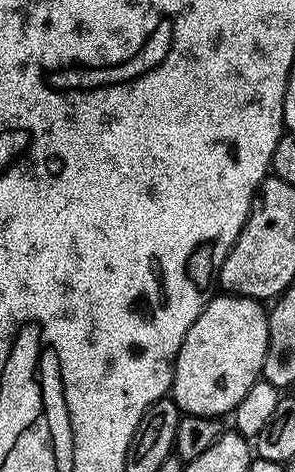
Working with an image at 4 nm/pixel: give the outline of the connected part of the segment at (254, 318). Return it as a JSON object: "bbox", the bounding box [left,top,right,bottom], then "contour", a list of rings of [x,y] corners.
{"bbox":[173,293,271,416],"contour":[[[226,293],[220,296],[212,298],[205,313],[197,317],[197,325],[189,329],[189,337],[175,358],[173,398],[183,415],[230,416],[245,401],[249,389],[263,379],[271,328],[268,308],[258,299]]]}

